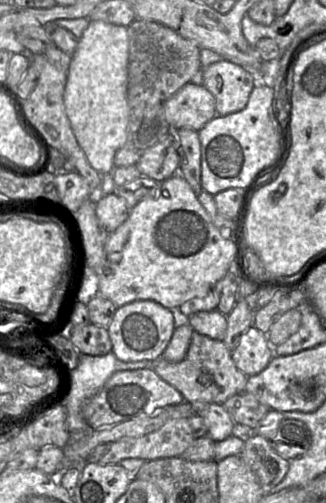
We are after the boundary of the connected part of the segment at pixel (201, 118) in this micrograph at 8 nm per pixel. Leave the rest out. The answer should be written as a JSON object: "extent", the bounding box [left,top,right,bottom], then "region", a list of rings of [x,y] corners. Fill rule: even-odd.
{"extent":[163,82,217,131],"region":[[[191,82],[187,83],[172,97],[166,100],[163,110],[165,118],[172,130],[191,128],[199,131],[217,115],[214,96],[203,85],[195,85]]]}

